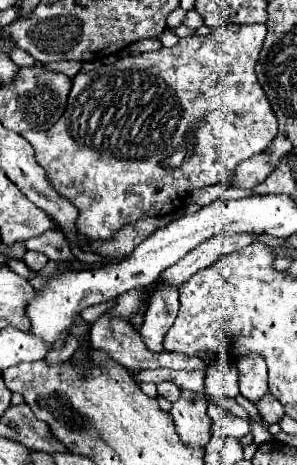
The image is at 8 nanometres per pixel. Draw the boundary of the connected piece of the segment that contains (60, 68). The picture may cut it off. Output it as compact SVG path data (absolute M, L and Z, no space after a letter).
M58 62L58 64L46 64L44 68L48 68L48 70L56 70L56 72L64 72L66 76L74 78L74 76L80 72L82 62Z

